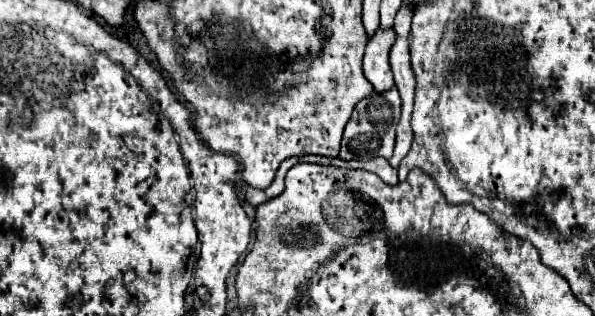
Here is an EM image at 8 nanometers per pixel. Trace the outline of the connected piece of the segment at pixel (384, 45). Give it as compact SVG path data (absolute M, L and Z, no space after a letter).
M376 31L368 41L364 53L364 75L372 83L376 93L384 93L394 87L394 77L388 67L388 51L392 47L392 31Z

